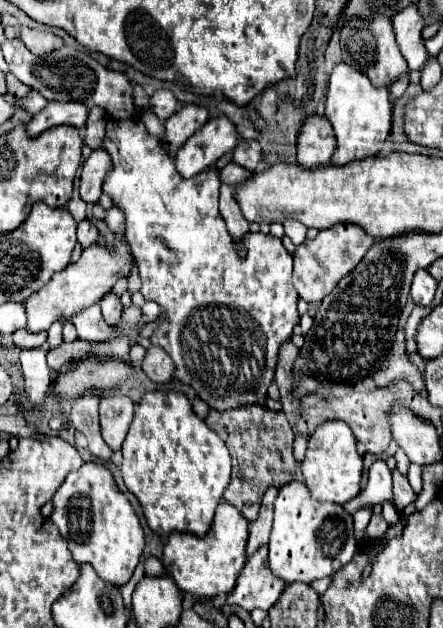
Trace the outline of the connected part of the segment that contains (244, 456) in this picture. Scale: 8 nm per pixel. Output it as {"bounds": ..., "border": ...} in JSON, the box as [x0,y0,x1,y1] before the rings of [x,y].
{"bounds":[205,403,297,523],"border":[[[259,403],[227,411],[209,411],[205,423],[215,433],[219,433],[233,459],[235,475],[231,477],[231,483],[225,489],[225,501],[235,505],[243,513],[243,517],[251,523],[257,519],[263,493],[273,485],[281,487],[281,483],[291,481],[295,475],[297,469],[297,461],[293,457],[295,433],[291,431],[291,425],[287,423],[283,411],[273,411]]]}

